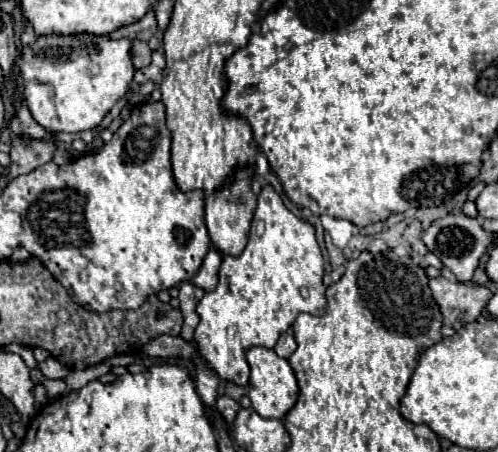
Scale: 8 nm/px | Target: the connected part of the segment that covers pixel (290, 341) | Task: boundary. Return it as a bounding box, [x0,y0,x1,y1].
[275,332,297,358]

